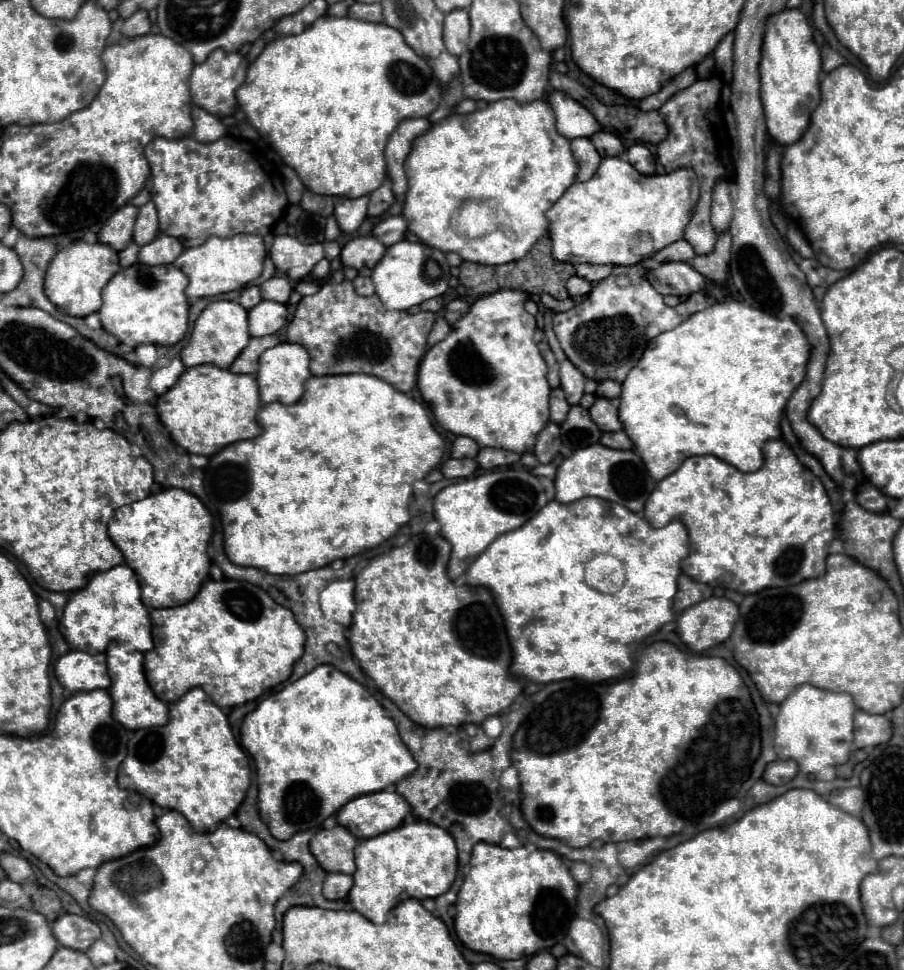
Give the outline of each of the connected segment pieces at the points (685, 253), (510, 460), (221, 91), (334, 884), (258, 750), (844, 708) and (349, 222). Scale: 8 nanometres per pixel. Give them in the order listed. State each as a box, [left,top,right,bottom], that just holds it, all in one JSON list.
[[652,239,694,263],[476,449,520,469],[190,49,248,117],[324,873,352,899],[240,665,416,839],[774,685,856,773],[334,195,370,233]]

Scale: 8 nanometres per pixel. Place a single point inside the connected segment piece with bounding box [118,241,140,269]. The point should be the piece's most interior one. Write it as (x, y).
(127, 257)

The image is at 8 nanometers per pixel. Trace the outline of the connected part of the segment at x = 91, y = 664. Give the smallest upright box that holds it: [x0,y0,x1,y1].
[54,651,110,691]

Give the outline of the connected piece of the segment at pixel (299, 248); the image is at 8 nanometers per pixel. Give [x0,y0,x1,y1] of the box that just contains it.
[270,235,324,281]

